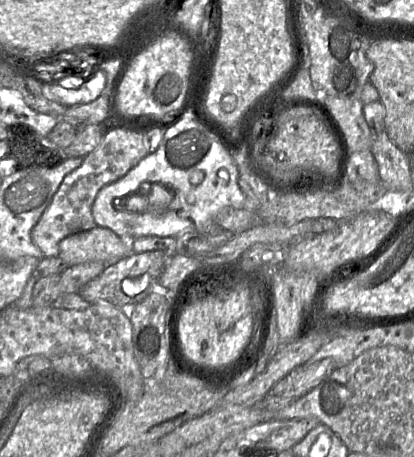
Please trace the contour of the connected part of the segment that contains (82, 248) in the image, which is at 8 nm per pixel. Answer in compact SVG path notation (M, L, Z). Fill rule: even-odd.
M96 226L63 239L58 256L67 266L73 266L92 261L113 264L128 254L125 243L116 233Z

